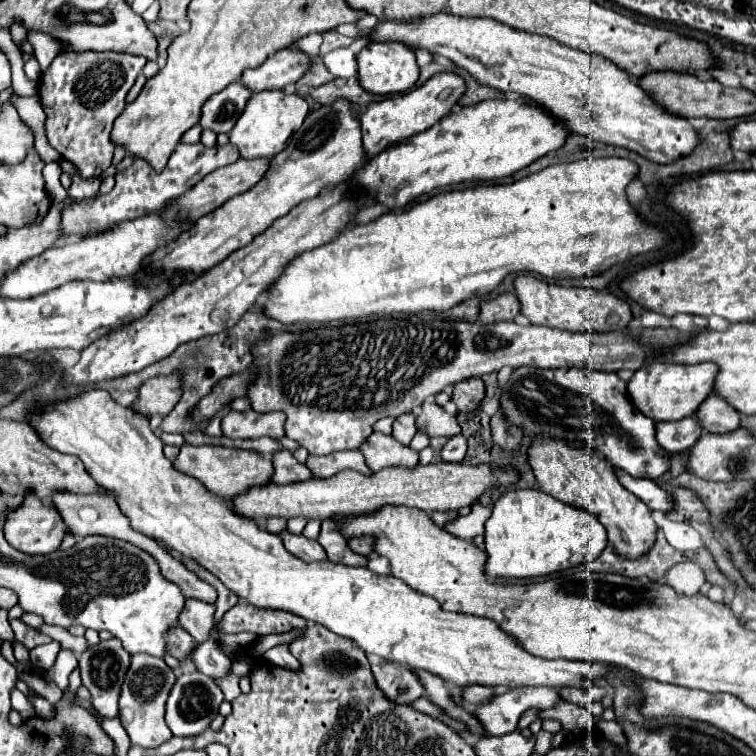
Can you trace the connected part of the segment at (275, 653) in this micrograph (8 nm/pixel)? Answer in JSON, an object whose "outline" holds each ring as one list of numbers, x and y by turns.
{"outline":[[288,646,270,648,264,656,266,656,272,664,276,664,276,666,284,666,284,668,288,668,288,670,298,670,298,668,300,668,300,662,290,654]]}

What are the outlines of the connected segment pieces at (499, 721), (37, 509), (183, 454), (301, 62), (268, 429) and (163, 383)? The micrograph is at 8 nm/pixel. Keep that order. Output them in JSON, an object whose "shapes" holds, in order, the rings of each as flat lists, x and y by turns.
{"shapes":[[[548,686,512,688,506,694,496,694,492,702,478,706,474,714,484,724,488,734,504,736,518,728,518,720,526,708,554,708,560,702,560,694]],[[32,494,24,498,24,504,16,512,8,514,4,524,4,536,8,544,30,556,56,552,64,532,64,522,60,516,56,516,56,510,46,508]],[[184,444,180,448,180,454,176,458,176,468,188,476,194,476,200,480,210,492,222,498,232,498,240,492,246,492,252,486,264,486,274,476,272,460,254,452,254,450,242,450,242,448,226,448,216,444,204,444,204,446,192,446]],[[282,48,280,52,272,54,262,66,246,70,242,82,252,92,284,88,288,84,296,84,310,70,310,66,312,62,308,54,292,48]],[[230,410,224,418,222,418,222,432,224,436,236,440,254,440,254,438,262,438,262,436,270,436,270,438,282,438,284,436,284,412,254,412,254,410,246,410,246,412,238,412,238,410]],[[176,374,152,378,138,388,138,400,132,406,132,410,146,418,154,414,166,416,180,400,180,394,182,390,180,390,180,380]]]}

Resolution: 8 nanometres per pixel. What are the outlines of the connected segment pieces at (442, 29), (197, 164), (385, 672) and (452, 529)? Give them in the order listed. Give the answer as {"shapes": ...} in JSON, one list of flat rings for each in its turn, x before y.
{"shapes":[[[434,14,414,22,380,22,372,40,398,40,410,48,420,46,432,54,442,54,486,86,536,100,564,120,572,132,628,148,652,162,670,164,700,144,698,130,686,118,664,110,636,78,604,56,572,50,546,36,512,30,490,18]],[[180,142,162,172,152,170,152,166,146,160,136,158,132,166,128,166,126,170,116,174,116,186,108,194,94,196,92,202,90,202,90,198,72,200,66,208,62,208,60,232,62,232,62,236,76,234,80,238,88,238,92,234,102,234,106,230,112,230,120,222,148,216,148,212,152,212,152,214,164,212,164,208,166,208,166,204,170,204,170,200,176,200,184,192,194,188,212,170,232,164,234,152,238,152,238,148,232,144,226,144,226,146,216,144,216,146,208,148,202,142,198,142,198,144]],[[370,654,367,656,376,684,384,690,384,694,398,704,410,704,412,700,424,696,424,688,418,678,404,666,396,662,386,662,385,659]],[[476,502,468,516,458,516,446,526,446,530,458,538,474,538,478,534,484,534,484,522,488,520,488,514,490,510]]]}

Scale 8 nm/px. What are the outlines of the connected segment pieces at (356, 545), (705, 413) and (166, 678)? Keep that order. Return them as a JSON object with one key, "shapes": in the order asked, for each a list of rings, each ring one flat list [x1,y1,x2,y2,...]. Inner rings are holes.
{"shapes":[[[358,536,358,538,352,538,352,542,348,542,350,548,354,548,354,552,358,554,366,554,370,556,374,552,374,542,372,542,372,536]],[[710,394,696,410,696,418,706,432,732,432,740,428,740,412,732,408,720,394]],[[132,654,126,680,120,694,120,722,130,736,130,746,158,748,172,738,172,732,164,720,164,704,176,682,172,668,162,660,150,654]]]}

